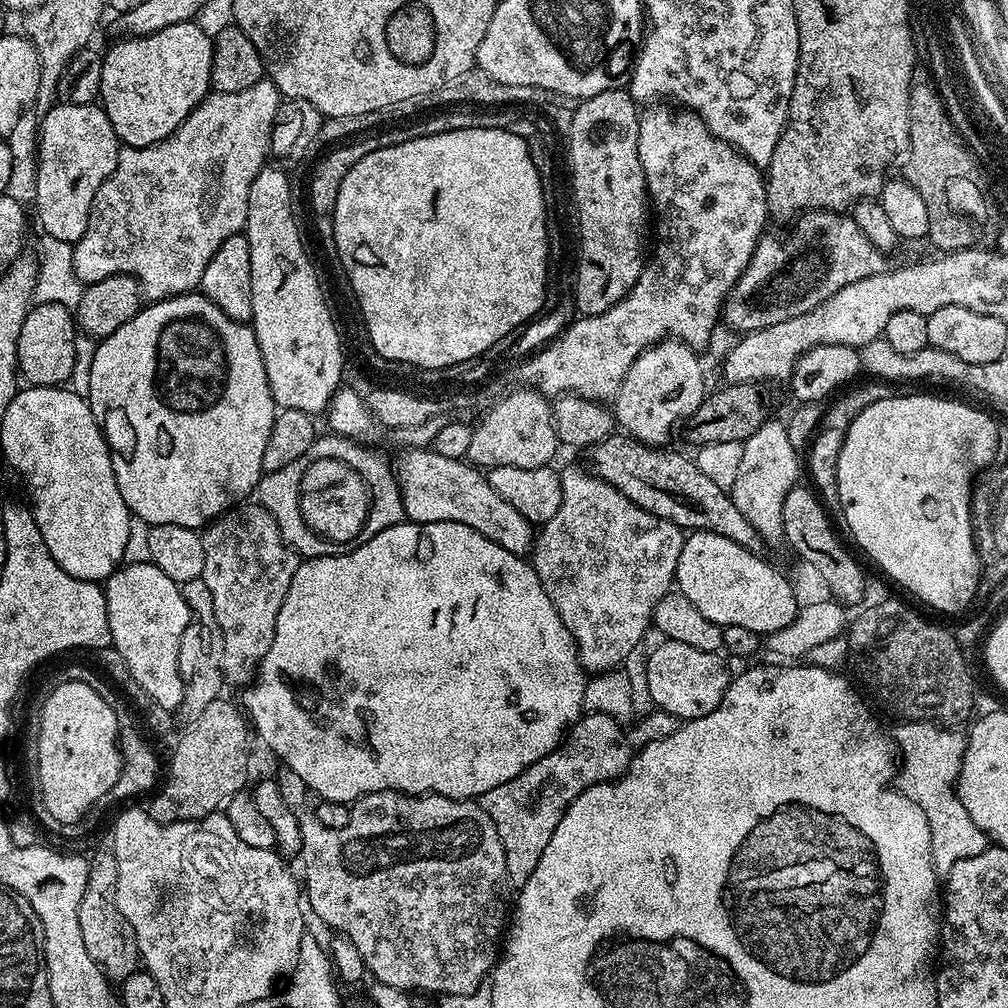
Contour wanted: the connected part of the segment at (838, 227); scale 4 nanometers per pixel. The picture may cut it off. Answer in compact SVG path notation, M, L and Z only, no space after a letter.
M814 208L801 212L791 221L789 228L792 229L785 236L779 236L772 230L765 231L746 270L738 278L736 285L728 291L722 309L722 320L725 325L728 323L736 334L757 332L766 326L786 322L786 318L798 318L798 314L806 314L826 302L826 298L838 294L842 286L850 286L850 282L858 282L862 278L870 278L885 271L885 253L879 252L870 242L870 238L866 238L866 234L858 230L851 215L827 208Z

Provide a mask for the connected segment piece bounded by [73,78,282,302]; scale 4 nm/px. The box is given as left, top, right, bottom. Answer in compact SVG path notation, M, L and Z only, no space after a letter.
M267 78L241 92L212 90L182 126L162 142L145 148L121 147L116 168L98 186L86 230L74 245L74 274L81 283L87 286L111 276L133 276L140 283L141 293L152 302L199 289L202 274L218 246L245 231L250 186L269 163L272 127L281 103L279 90Z

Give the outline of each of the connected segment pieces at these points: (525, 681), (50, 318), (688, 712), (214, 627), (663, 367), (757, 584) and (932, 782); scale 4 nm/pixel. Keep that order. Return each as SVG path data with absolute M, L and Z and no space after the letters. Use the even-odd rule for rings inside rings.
M401 522L374 534L374 538L370 538L370 542L358 546L352 552L343 552L340 556L314 556L305 559L298 566L298 570L290 582L290 590L286 590L282 610L278 610L278 626L274 630L274 642L270 646L270 650L266 650L266 658L260 661L260 670L256 673L255 680L243 689L244 704L242 703L242 708L255 735L257 732L261 742L281 760L279 763L294 774L298 774L298 778L302 778L305 789L312 794L317 792L317 797L320 800L351 805L360 797L371 792L402 792L410 796L435 794L449 796L455 800L472 800L484 796L486 790L494 790L494 786L502 786L502 782L510 782L510 778L518 778L518 774L522 774L522 770L526 770L526 766L538 762L538 758L546 758L546 754L550 754L560 747L569 727L575 724L582 715L585 683L586 673L583 666L580 665L574 638L570 634L570 630L566 630L562 618L558 618L550 598L546 598L546 590L542 590L531 563L515 556L513 552L502 550L494 542L490 542L486 537L479 536L474 530L470 530L470 526L462 526L458 522L430 522L429 524Z
M58 302L33 303L18 334L16 367L19 375L23 379L25 376L36 388L67 385L74 374L77 341L78 325L73 309L59 305Z
M667 639L650 654L648 678L650 698L659 711L674 714L682 722L710 714L722 702L728 689L730 671L720 652L694 650L686 642Z
M202 578L180 585L180 593L192 612L192 621L184 628L178 646L178 670L184 683L182 704L195 714L217 699L221 695L220 687L226 684L222 674L222 630L214 618L214 598Z
M666 339L659 344L646 348L644 353L638 357L630 366L626 378L622 378L620 388L614 397L614 415L616 423L631 439L639 440L641 444L651 446L664 446L669 442L668 435L683 425L702 406L706 389L704 389L704 368L700 365L697 349L681 340Z
M692 532L682 546L682 554L675 569L674 584L683 596L690 598L690 602L698 606L698 611L704 618L720 625L721 628L746 626L746 630L754 634L777 632L782 630L782 626L790 626L790 622L796 617L796 592L782 573L775 572L766 561L760 559L764 558L730 542L730 538L722 538L713 532Z
M900 722L894 732L894 744L898 749L898 775L895 787L910 802L914 802L926 814L926 822L930 826L930 842L932 843L932 864L937 873L947 874L954 862L962 862L962 858L974 858L974 854L982 854L982 850L990 847L990 841L978 826L974 826L974 818L966 814L966 806L962 806L956 797L956 780L960 776L960 767L964 757L963 735L948 726L937 726L927 722Z

